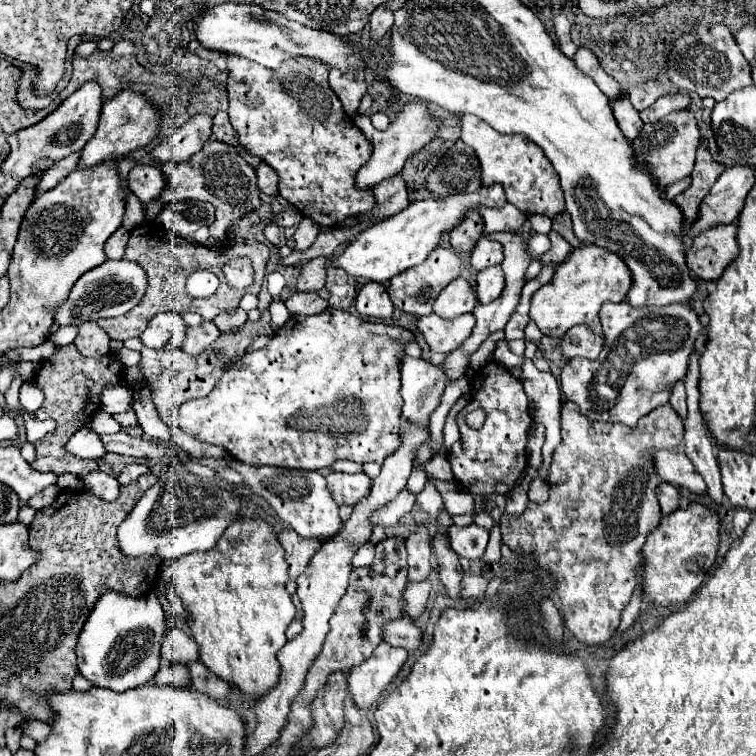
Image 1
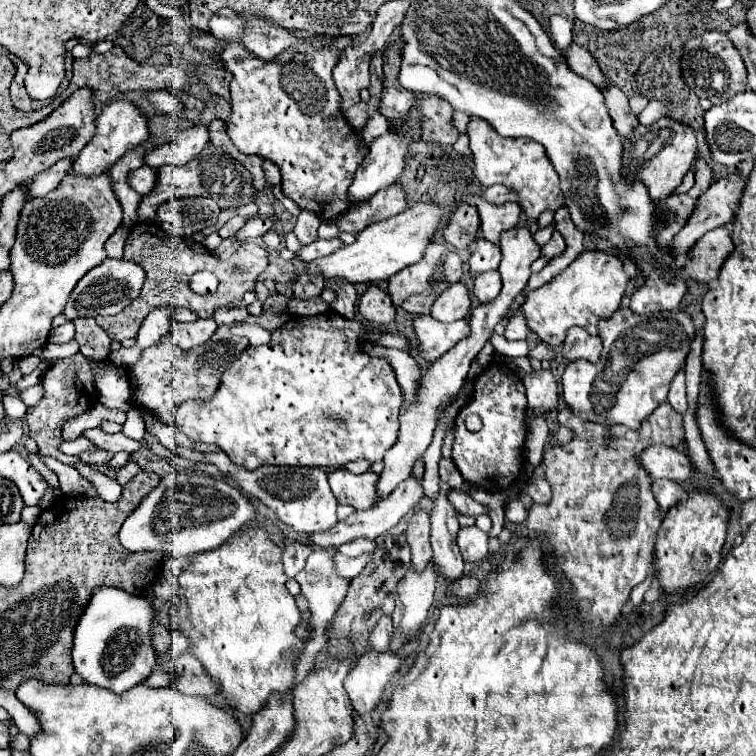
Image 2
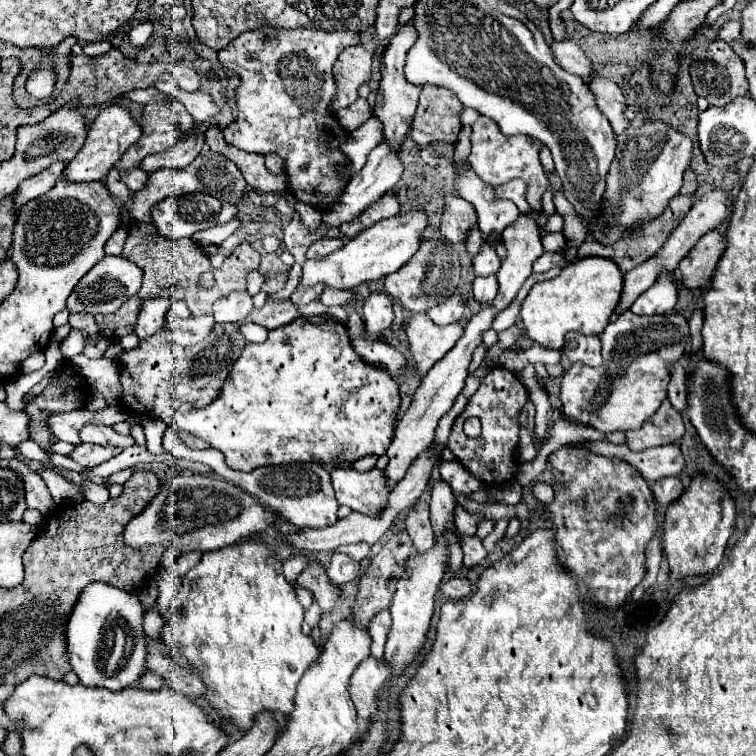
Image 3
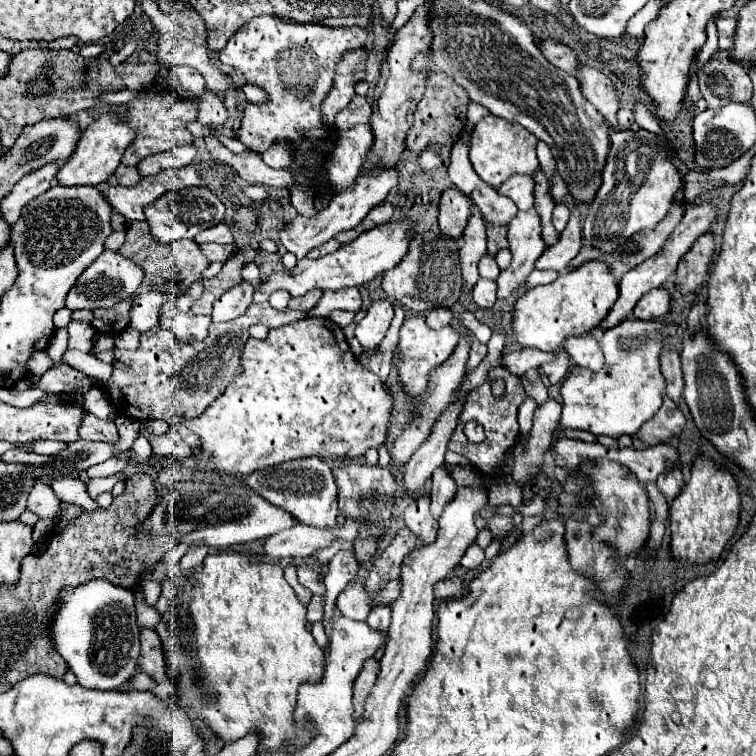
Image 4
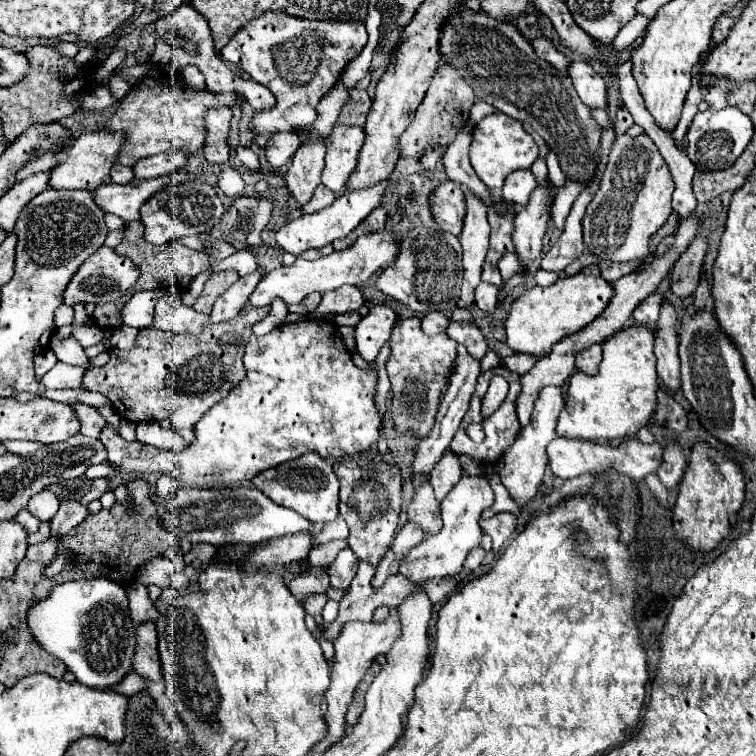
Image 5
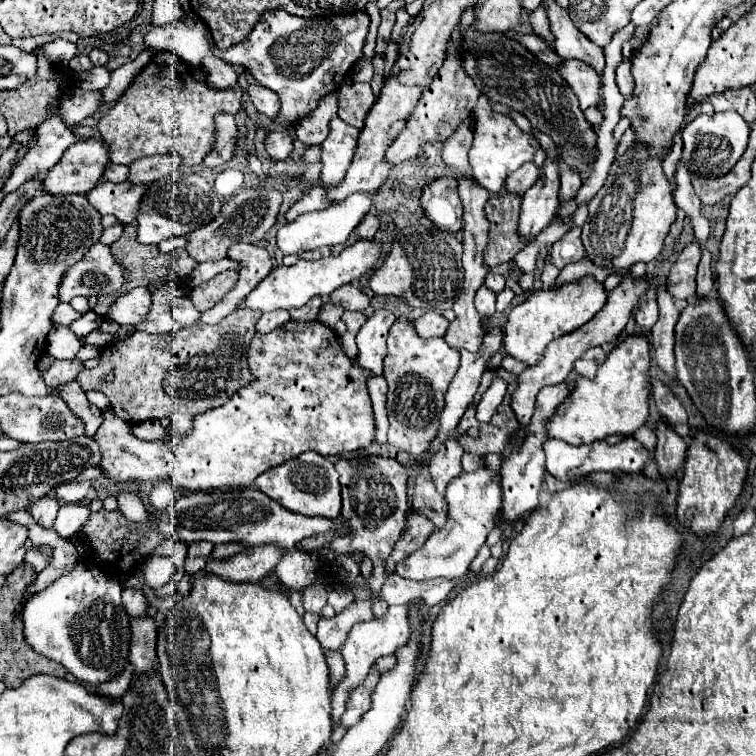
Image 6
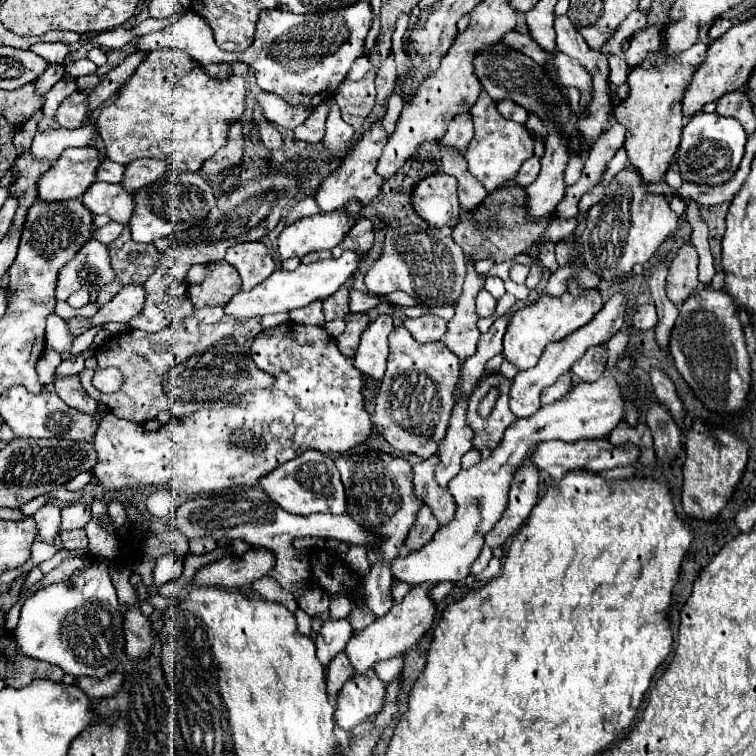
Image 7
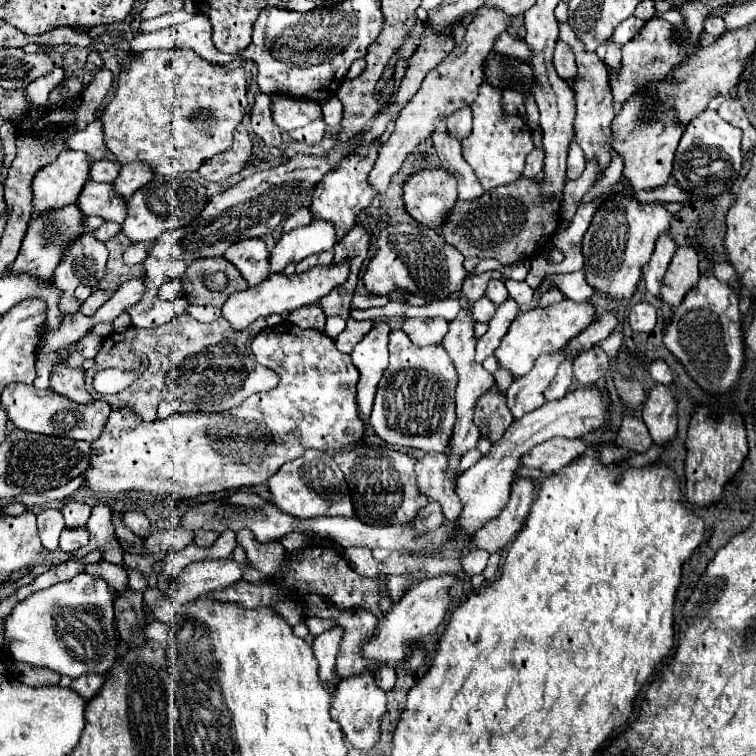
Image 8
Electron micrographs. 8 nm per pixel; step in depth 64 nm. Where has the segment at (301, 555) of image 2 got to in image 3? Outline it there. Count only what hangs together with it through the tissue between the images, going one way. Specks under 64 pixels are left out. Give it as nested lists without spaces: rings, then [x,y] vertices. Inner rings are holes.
[[[300,554],[290,556],[288,560],[284,560],[284,576],[286,576],[286,580],[290,584],[296,584],[296,578],[306,568],[306,564],[308,564],[308,560],[304,556],[300,556]]]

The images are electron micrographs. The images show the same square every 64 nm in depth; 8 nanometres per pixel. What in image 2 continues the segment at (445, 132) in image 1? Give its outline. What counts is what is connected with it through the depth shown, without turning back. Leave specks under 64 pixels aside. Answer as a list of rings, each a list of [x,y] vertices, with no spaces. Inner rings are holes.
[[[422,94],[420,102],[420,140],[454,144],[458,130],[452,124],[454,109],[436,94]]]

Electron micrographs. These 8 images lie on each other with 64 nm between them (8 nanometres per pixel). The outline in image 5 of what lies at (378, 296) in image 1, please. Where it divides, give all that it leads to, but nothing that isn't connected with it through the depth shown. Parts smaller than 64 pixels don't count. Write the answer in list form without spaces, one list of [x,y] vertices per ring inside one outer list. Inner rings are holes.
[[[374,306],[368,316],[360,320],[356,326],[356,350],[366,360],[366,364],[374,366],[380,348],[388,342],[394,322],[396,314],[390,306]]]

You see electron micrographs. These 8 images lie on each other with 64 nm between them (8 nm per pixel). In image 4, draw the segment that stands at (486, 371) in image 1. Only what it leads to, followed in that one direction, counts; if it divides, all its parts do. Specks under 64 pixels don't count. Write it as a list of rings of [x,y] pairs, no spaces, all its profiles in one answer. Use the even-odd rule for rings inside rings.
[[[498,366],[498,368],[492,368],[488,372],[488,378],[504,378],[506,380],[506,394],[502,400],[496,400],[490,392],[490,382],[486,380],[484,384],[480,384],[478,388],[474,388],[470,394],[468,394],[468,400],[466,400],[466,408],[464,408],[464,414],[460,416],[460,422],[458,422],[458,428],[448,444],[448,450],[452,452],[458,452],[462,454],[464,458],[468,458],[482,474],[486,476],[496,476],[500,466],[504,466],[504,458],[508,454],[508,450],[516,444],[518,436],[520,436],[520,428],[518,428],[518,420],[516,420],[516,412],[518,412],[518,406],[520,402],[526,398],[526,392],[524,392],[524,386],[522,386],[522,378],[508,372],[504,366]],[[468,420],[476,420],[484,426],[484,432],[486,432],[486,440],[482,444],[472,444],[468,442],[468,438],[464,436],[462,428]]]

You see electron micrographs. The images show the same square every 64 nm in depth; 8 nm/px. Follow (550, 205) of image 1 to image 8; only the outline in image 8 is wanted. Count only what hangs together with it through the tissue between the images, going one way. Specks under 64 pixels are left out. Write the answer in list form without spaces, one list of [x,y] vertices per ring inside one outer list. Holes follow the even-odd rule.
[[[484,80],[478,88],[476,100],[470,104],[474,114],[474,126],[468,138],[462,142],[462,156],[472,166],[476,180],[484,190],[492,190],[502,184],[516,182],[522,176],[526,156],[532,152],[532,130],[522,116],[506,114],[502,108],[502,90]]]

